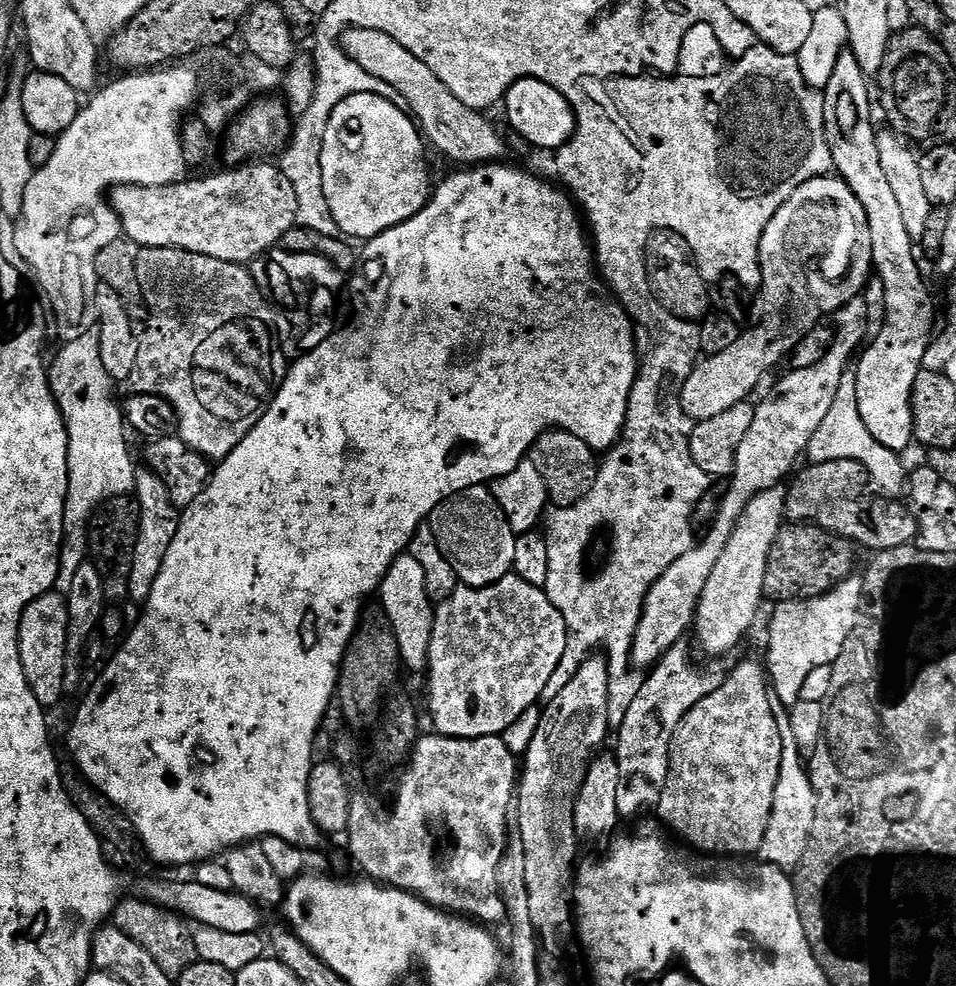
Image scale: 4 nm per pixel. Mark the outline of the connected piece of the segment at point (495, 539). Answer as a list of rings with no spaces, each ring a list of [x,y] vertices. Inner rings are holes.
[[[479,484],[446,498],[430,517],[430,527],[446,562],[454,566],[456,579],[470,588],[497,584],[513,571],[516,531],[510,526],[491,487]]]

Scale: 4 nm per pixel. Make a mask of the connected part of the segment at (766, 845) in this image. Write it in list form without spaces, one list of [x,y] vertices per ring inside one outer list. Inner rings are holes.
[[[786,758],[780,767],[780,781],[774,790],[774,806],[770,822],[766,826],[766,838],[762,838],[759,859],[775,868],[794,870],[802,862],[812,837],[816,817],[816,791],[808,776],[805,761],[800,758]]]

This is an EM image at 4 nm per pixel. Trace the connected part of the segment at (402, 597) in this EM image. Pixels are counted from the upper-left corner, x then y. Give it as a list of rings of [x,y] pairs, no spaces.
[[[410,554],[399,556],[386,570],[386,578],[382,578],[378,593],[379,607],[384,609],[386,618],[390,618],[390,626],[394,630],[394,638],[398,638],[398,650],[403,667],[412,672],[423,673],[428,667],[430,654],[430,638],[434,626],[434,602],[426,594],[426,574],[422,574],[422,566]]]

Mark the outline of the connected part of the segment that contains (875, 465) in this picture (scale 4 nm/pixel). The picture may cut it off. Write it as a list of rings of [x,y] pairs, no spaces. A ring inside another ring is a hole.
[[[849,370],[844,373],[842,386],[838,386],[838,414],[833,411],[826,414],[822,426],[814,430],[814,438],[810,438],[807,459],[813,464],[822,462],[834,462],[835,460],[858,460],[861,461],[869,473],[872,472],[893,472],[900,476],[904,472],[904,464],[897,453],[886,450],[874,439],[874,434],[866,430],[866,422],[862,422],[862,414],[858,414],[858,382],[855,371]],[[840,412],[840,416],[839,416]]]

